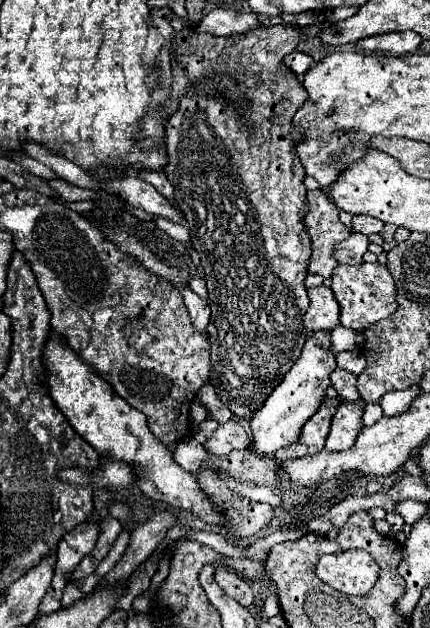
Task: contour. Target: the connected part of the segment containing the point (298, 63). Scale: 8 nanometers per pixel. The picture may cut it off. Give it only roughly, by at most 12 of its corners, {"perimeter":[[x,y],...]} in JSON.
{"perimeter":[[290,53],[284,65],[302,79],[310,69],[312,57]]}

